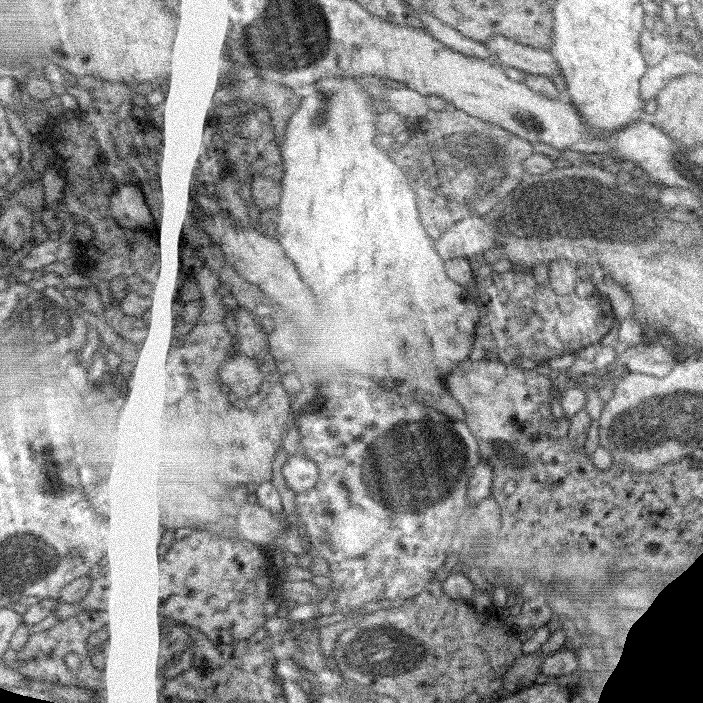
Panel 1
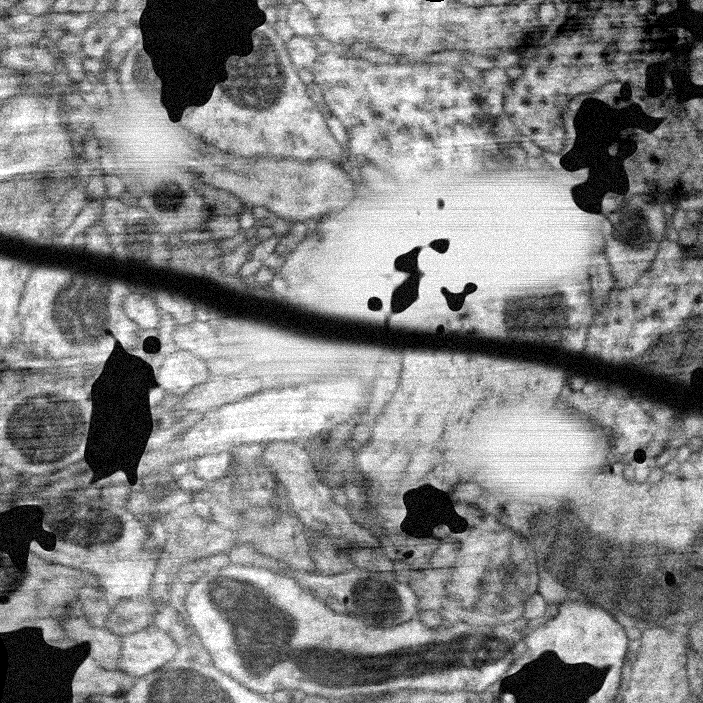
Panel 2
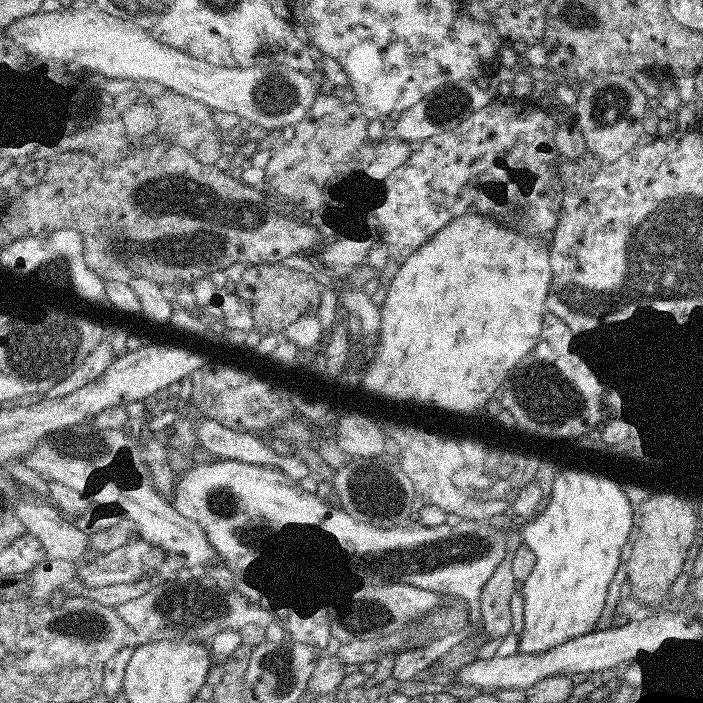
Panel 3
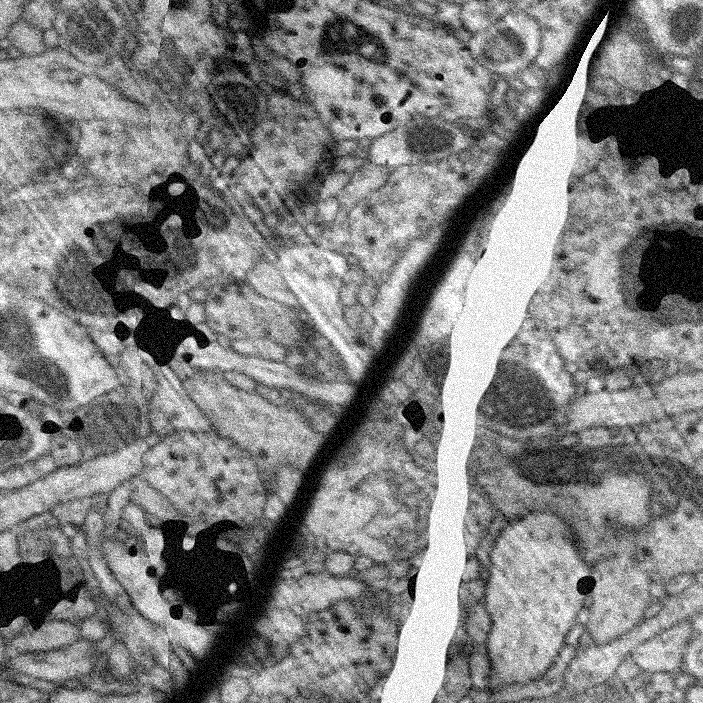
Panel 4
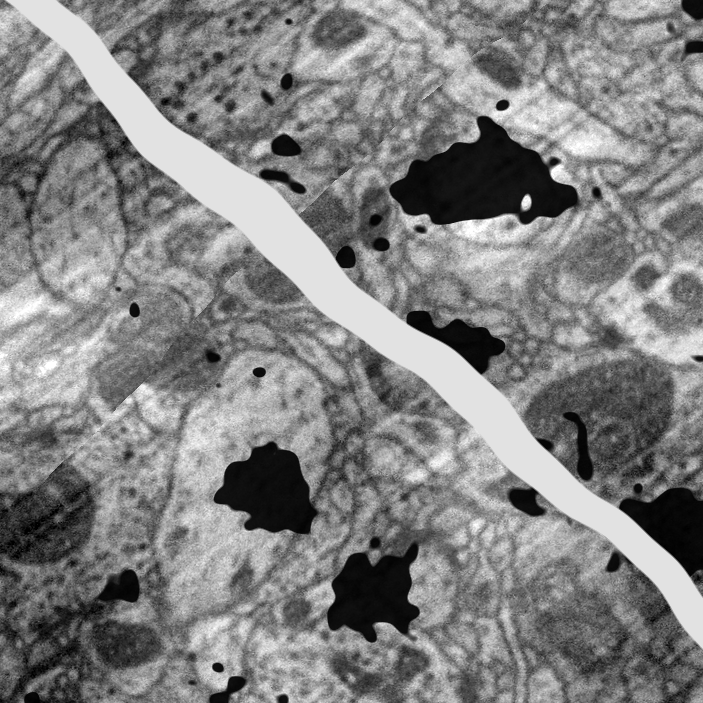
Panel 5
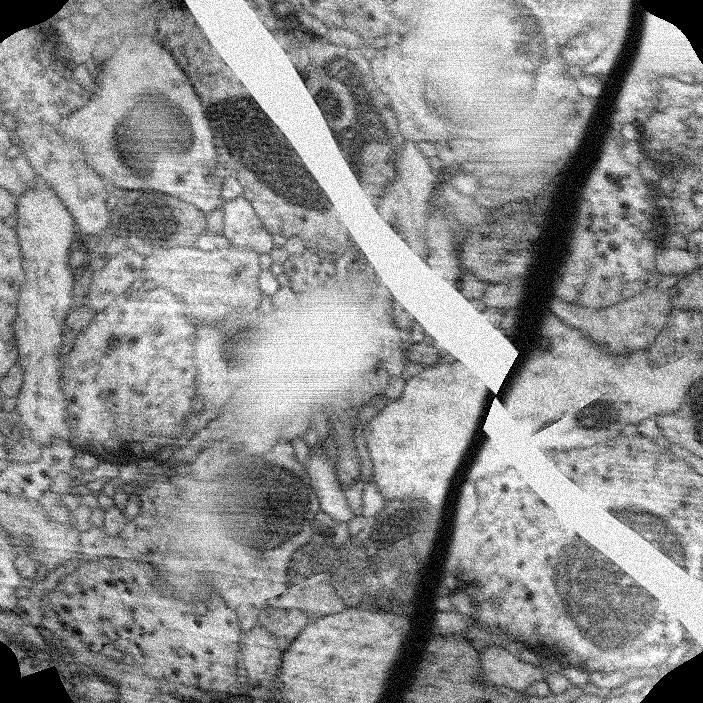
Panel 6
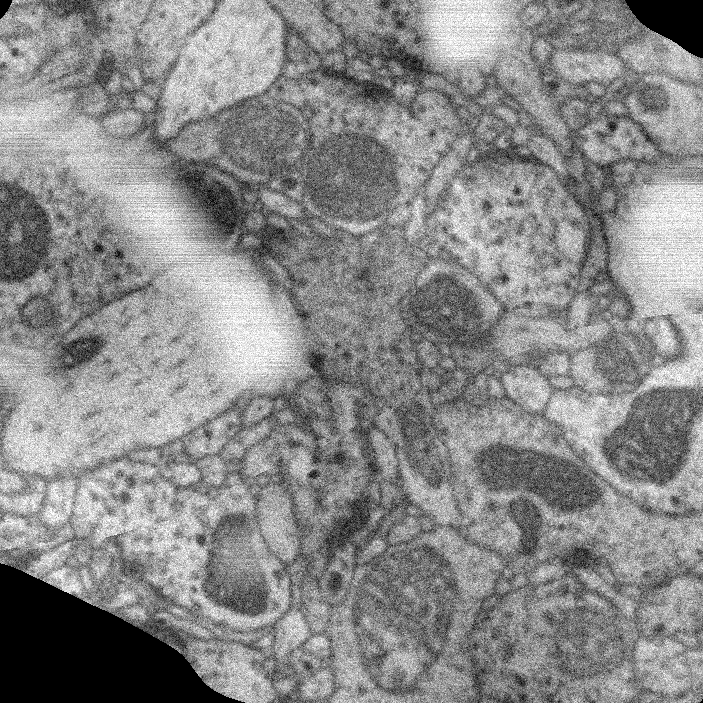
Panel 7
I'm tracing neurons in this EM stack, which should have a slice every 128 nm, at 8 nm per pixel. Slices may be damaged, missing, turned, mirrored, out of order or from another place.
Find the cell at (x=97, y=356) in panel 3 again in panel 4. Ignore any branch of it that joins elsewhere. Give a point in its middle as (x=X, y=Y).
(x=18, y=477)

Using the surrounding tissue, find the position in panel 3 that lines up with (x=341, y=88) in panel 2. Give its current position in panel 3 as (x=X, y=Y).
(x=311, y=0)

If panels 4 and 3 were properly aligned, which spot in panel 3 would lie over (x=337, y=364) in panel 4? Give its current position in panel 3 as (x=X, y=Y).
(x=358, y=342)

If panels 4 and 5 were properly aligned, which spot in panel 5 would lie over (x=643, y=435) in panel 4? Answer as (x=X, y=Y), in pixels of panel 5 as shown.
(x=8, y=374)

